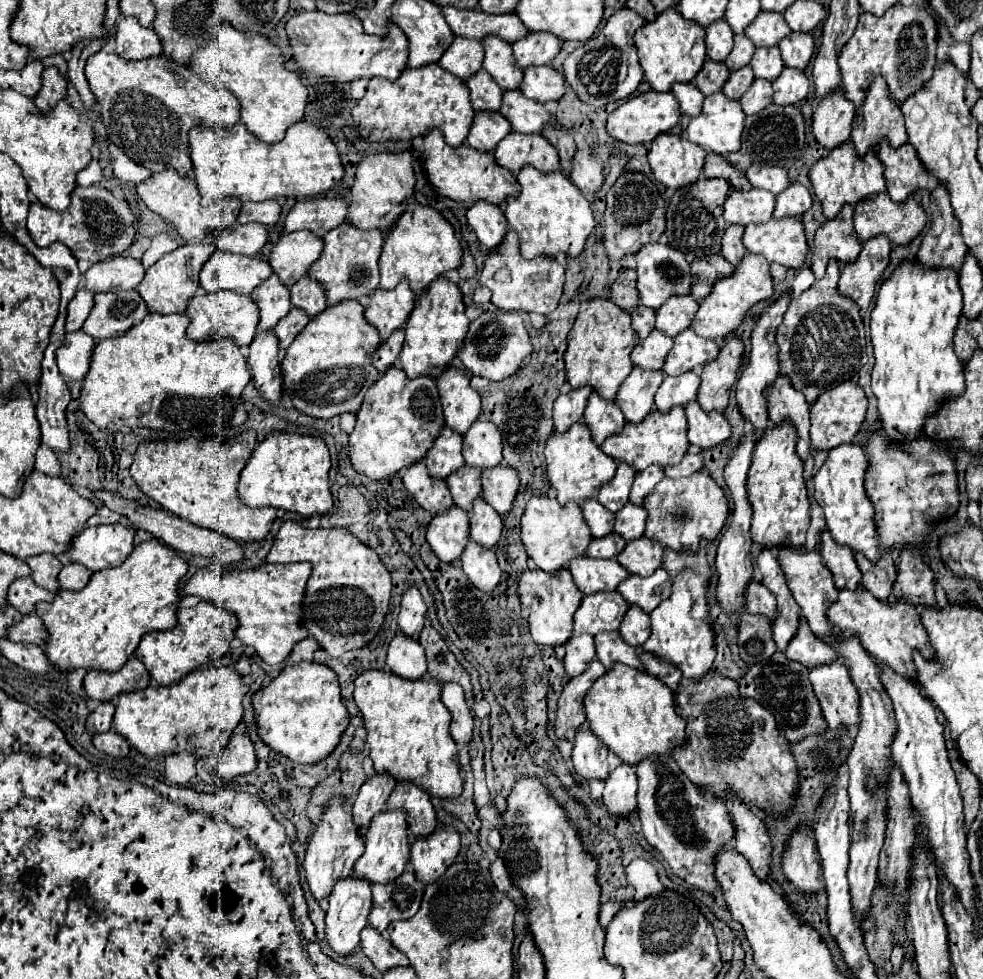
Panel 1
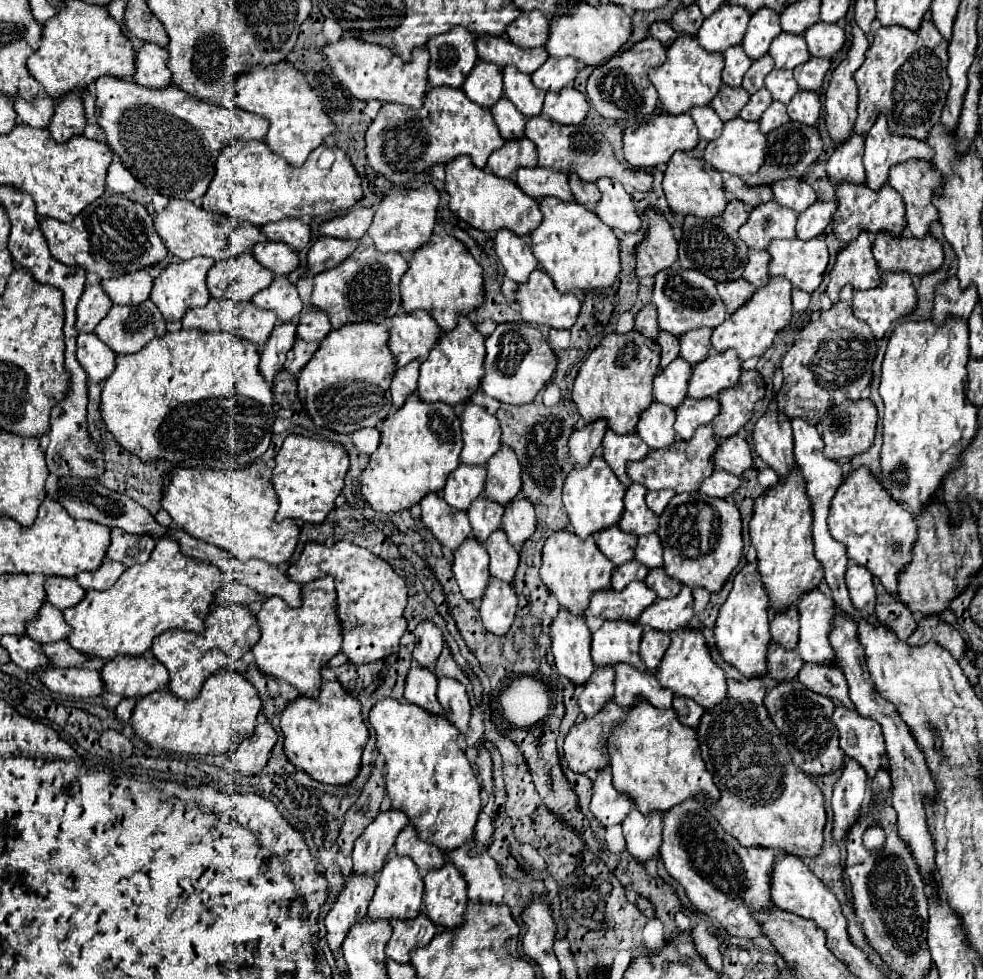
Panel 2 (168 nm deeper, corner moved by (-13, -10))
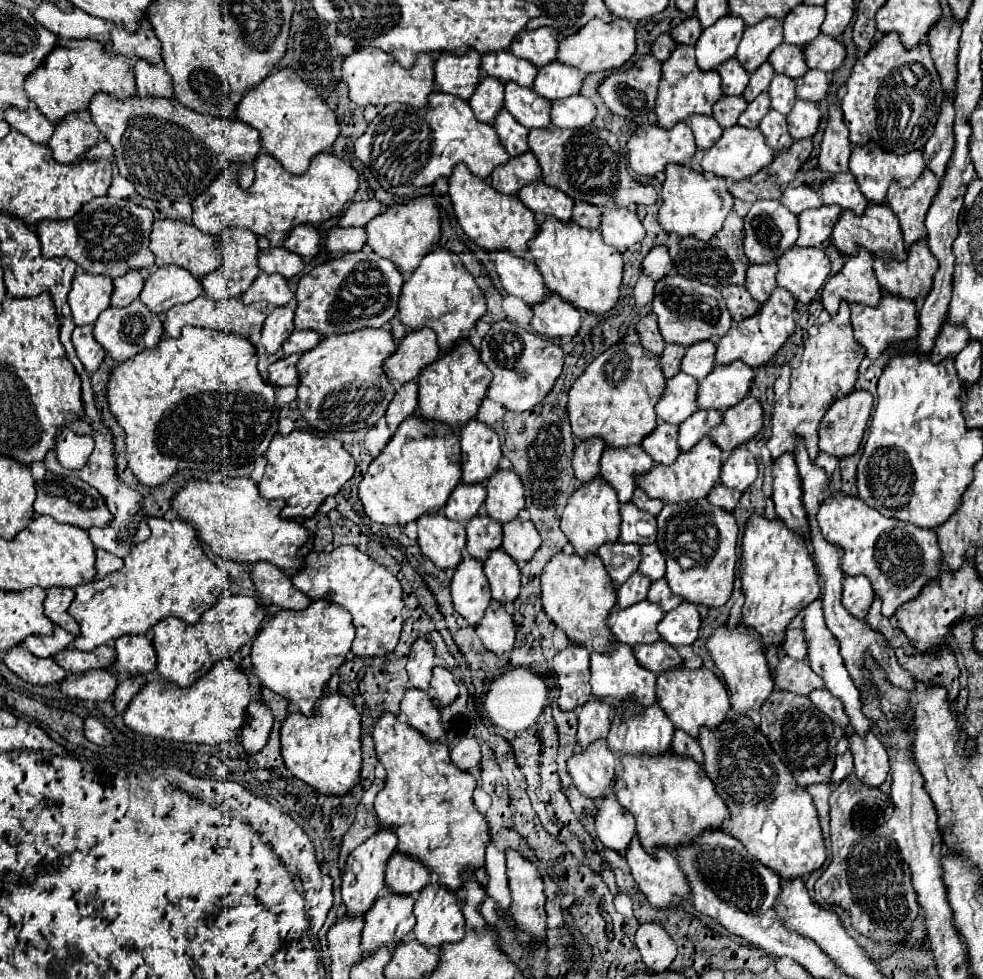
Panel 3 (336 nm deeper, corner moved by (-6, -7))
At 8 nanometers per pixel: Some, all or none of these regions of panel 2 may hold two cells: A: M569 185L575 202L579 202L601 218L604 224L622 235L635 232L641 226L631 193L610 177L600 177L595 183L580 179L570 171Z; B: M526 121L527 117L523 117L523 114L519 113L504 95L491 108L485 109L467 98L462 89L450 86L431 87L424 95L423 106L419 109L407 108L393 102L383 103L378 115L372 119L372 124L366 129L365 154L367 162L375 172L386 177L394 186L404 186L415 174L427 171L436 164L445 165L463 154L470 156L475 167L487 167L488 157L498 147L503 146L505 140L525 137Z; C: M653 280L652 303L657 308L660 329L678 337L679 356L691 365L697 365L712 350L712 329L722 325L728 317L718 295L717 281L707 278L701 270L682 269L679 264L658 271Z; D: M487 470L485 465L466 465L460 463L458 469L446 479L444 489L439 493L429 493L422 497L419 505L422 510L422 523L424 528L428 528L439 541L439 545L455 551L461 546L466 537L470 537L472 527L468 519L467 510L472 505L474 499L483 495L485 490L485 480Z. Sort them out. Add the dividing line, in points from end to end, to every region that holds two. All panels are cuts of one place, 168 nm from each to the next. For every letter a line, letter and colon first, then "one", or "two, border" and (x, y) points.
A: two, border (595, 182), (600, 194), (594, 206), (595, 210)
B: two, border (489, 108), (497, 130), (505, 139)
C: two, border (711, 329), (706, 326), (692, 328), (678, 337)
D: two, border (440, 492), (446, 502), (457, 509), (464, 509), (466, 511)

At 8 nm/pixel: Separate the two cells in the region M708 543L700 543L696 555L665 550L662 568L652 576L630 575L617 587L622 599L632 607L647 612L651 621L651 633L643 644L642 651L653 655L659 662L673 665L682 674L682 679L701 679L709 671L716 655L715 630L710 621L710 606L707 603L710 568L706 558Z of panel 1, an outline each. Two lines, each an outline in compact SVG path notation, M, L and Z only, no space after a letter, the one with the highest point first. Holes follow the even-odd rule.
M700 543L696 555L684 551L683 554L665 550L662 567L672 576L672 595L649 613L651 633L643 644L642 651L653 655L659 662L673 665L682 674L682 679L701 679L709 671L716 655L715 630L710 621L710 606L707 603L710 568L706 558L708 543Z
M659 568L652 576L630 575L617 587L622 599L632 607L641 608L642 612L651 613L661 602L672 595L672 576L666 568Z

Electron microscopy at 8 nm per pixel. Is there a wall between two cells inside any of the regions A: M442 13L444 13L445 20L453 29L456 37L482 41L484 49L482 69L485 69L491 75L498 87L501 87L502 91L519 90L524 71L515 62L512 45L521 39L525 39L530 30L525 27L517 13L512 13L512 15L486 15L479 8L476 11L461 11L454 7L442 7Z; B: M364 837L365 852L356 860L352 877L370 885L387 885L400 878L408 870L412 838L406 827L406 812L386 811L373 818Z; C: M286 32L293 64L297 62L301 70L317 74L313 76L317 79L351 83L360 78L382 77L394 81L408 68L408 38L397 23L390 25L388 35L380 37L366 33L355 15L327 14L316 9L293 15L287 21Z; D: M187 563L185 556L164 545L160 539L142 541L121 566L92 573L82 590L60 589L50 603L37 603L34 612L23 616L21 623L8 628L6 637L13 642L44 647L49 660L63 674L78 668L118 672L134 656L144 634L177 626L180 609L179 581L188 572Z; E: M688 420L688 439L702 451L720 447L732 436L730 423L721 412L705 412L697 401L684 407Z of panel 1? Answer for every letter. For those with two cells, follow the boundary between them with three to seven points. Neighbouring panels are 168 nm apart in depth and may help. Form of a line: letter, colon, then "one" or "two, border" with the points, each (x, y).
A: two, border (483, 41), (491, 34), (496, 35), (511, 45)
B: one
C: one
D: two, border (34, 612), (38, 615), (49, 634), (44, 647)
E: one

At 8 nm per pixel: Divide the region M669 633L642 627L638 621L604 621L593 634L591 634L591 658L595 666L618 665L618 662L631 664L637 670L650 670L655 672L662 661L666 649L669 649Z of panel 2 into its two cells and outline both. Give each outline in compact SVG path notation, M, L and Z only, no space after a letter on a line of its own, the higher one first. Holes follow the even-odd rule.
M604 621L591 634L591 658L595 666L618 665L618 662L631 664L637 670L646 666L640 659L639 644L645 627L638 621Z
M645 627L639 644L639 655L647 670L655 672L669 645L669 633L661 633L659 630Z

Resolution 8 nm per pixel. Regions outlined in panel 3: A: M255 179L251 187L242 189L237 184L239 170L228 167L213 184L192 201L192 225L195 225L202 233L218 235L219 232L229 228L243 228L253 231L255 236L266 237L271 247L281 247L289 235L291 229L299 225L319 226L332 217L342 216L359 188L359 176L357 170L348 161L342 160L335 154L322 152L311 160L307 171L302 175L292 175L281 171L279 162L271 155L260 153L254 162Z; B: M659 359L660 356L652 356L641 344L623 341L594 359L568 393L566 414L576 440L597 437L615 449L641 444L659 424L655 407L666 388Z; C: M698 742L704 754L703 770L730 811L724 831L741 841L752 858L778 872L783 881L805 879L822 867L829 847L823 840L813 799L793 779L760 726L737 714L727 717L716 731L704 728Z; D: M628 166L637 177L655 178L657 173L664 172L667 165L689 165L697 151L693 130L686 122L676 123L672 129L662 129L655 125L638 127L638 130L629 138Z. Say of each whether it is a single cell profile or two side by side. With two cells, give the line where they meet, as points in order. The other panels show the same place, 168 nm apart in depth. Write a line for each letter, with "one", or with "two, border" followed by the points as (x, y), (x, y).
A: one
B: one
C: one
D: one

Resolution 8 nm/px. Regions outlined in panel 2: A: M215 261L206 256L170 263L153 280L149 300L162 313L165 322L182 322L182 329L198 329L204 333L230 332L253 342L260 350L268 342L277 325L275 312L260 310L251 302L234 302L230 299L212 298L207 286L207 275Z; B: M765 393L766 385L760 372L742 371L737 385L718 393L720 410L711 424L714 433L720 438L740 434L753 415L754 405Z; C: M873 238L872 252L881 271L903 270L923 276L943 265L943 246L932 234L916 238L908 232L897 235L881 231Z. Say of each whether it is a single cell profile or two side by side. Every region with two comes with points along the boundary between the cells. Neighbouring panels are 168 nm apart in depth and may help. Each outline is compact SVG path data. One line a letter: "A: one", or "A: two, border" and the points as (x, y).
A: two, border (210, 296), (204, 305), (190, 308), (181, 318), (181, 321)
B: one
C: one

